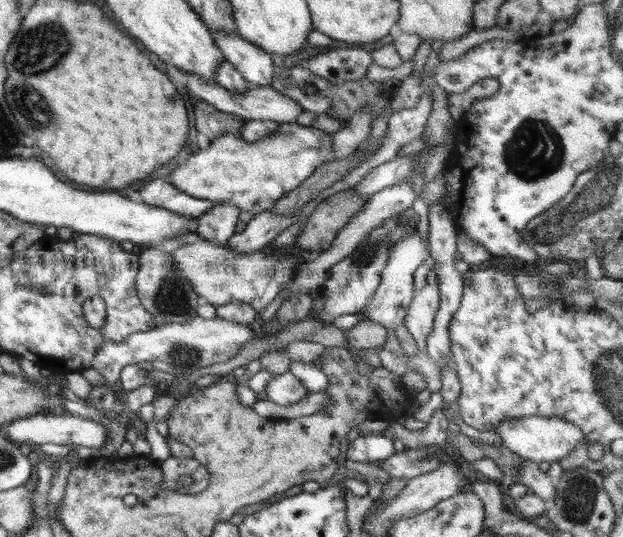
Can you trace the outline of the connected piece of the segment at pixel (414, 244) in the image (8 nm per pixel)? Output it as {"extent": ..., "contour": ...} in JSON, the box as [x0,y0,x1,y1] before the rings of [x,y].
{"extent":[333,229,430,333],"contour":[[[417,229],[415,233],[411,233],[409,237],[403,237],[399,241],[399,245],[393,245],[391,251],[389,251],[389,261],[381,272],[380,285],[375,290],[375,293],[370,297],[367,308],[365,311],[365,317],[358,316],[357,313],[347,313],[341,317],[335,319],[333,325],[338,329],[347,333],[351,327],[355,327],[357,323],[363,323],[363,321],[371,321],[382,324],[388,330],[399,326],[406,317],[408,307],[412,302],[413,296],[416,293],[413,290],[413,273],[419,265],[428,263],[430,260],[430,252],[428,251],[427,241],[423,241],[419,237]]]}

